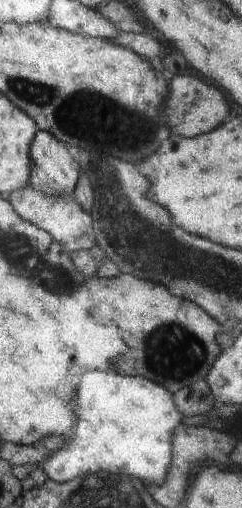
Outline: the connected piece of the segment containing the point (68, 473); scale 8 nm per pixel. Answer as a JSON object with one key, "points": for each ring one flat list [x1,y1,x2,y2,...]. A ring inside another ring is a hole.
{"points":[[87,372,87,376,83,376,83,386,87,388,87,394,95,398,83,400,83,388,79,388,77,394,79,424,75,426,73,440,65,444,65,450,61,448,53,455,48,455,47,459,37,466,40,465,49,479,58,483,66,483,78,476,85,476,87,472,93,474,97,470,107,470,135,476,147,484,163,484,167,478,167,470,172,466,171,438,176,428,183,424,181,422,183,416,176,407,174,394,169,389,163,388,163,385,149,382,145,378,129,378,109,372]]}

